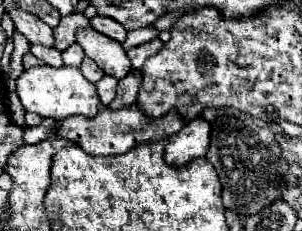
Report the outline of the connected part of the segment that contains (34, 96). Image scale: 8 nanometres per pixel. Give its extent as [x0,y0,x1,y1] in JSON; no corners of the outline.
[16,66,100,120]

